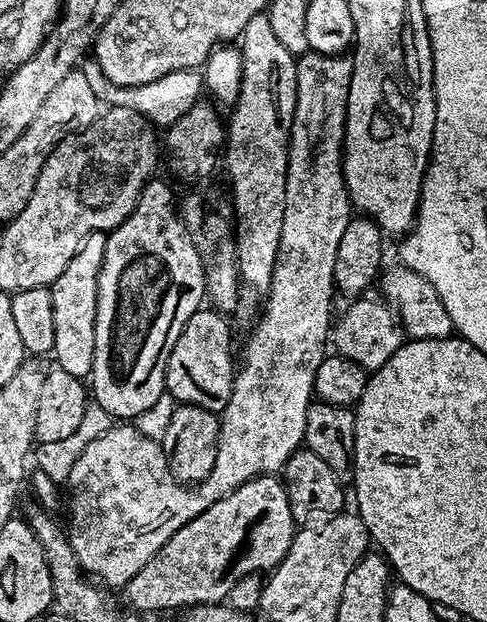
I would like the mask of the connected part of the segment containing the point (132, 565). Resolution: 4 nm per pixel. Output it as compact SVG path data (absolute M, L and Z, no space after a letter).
M312 52L301 54L297 62L298 90L290 128L290 158L280 247L272 271L270 294L266 296L264 308L253 326L254 334L246 345L246 358L243 361L241 358L230 401L220 414L222 434L212 471L197 483L180 483L170 473L170 464L166 461L161 444L145 437L130 423L115 424L106 434L84 447L76 463L72 464L68 480L68 536L83 573L97 579L103 586L125 587L132 575L136 575L136 571L140 571L140 567L144 567L144 563L148 563L148 559L152 559L152 555L156 555L156 551L160 551L160 547L164 547L164 543L168 543L168 539L180 531L180 527L196 519L196 515L212 507L212 503L224 499L253 477L277 474L285 466L286 460L300 448L306 436L306 416L314 397L316 367L320 367L322 358L327 356L328 338L332 333L330 312L334 309L336 298L336 247L340 247L344 227L348 227L352 216L350 192L346 190L342 174L342 140L346 138L346 108L354 62L346 55L333 57Z

